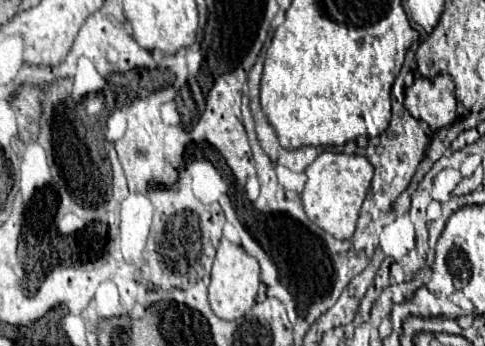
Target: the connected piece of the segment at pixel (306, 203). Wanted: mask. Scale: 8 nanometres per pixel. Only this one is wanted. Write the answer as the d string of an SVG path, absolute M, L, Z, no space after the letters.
M321 152L313 164L305 168L307 184L301 192L305 214L311 222L319 224L325 232L337 240L347 240L355 232L361 204L371 186L373 168L369 160L361 154L343 154L343 152Z

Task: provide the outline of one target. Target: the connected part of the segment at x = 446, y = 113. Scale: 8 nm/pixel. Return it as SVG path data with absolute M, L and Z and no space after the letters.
M449 74L435 78L415 78L413 86L405 88L405 108L417 120L429 124L431 130L445 128L457 120L455 84Z

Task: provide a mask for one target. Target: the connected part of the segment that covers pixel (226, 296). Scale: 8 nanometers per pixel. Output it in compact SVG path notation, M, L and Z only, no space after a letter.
M221 238L217 248L213 270L211 270L211 284L209 284L209 304L213 312L223 320L235 320L251 310L257 298L261 278L259 278L259 264L255 258L245 254L245 250L227 238Z

